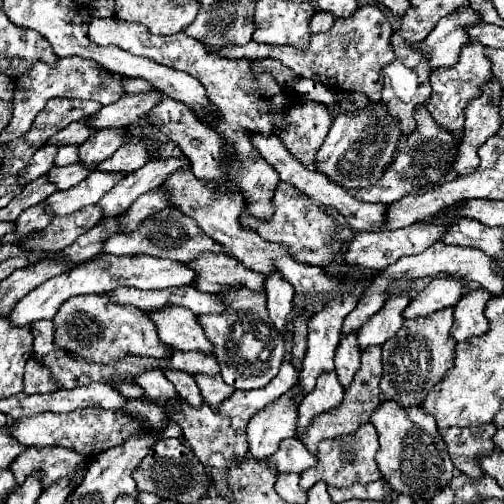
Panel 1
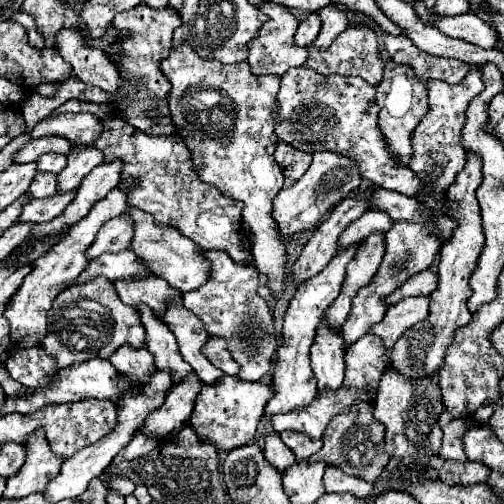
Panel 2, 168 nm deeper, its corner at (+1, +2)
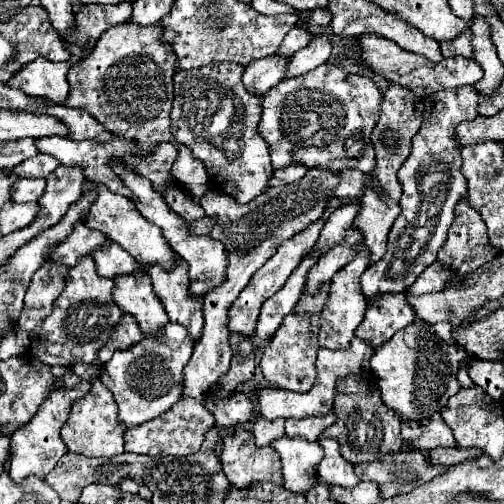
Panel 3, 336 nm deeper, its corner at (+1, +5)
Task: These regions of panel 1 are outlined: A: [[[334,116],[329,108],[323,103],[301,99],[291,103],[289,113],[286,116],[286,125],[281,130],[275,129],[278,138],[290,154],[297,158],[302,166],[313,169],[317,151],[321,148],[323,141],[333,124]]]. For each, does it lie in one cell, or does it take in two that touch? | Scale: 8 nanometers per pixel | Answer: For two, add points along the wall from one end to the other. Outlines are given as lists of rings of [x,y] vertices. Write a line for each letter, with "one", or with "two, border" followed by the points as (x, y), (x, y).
A: one

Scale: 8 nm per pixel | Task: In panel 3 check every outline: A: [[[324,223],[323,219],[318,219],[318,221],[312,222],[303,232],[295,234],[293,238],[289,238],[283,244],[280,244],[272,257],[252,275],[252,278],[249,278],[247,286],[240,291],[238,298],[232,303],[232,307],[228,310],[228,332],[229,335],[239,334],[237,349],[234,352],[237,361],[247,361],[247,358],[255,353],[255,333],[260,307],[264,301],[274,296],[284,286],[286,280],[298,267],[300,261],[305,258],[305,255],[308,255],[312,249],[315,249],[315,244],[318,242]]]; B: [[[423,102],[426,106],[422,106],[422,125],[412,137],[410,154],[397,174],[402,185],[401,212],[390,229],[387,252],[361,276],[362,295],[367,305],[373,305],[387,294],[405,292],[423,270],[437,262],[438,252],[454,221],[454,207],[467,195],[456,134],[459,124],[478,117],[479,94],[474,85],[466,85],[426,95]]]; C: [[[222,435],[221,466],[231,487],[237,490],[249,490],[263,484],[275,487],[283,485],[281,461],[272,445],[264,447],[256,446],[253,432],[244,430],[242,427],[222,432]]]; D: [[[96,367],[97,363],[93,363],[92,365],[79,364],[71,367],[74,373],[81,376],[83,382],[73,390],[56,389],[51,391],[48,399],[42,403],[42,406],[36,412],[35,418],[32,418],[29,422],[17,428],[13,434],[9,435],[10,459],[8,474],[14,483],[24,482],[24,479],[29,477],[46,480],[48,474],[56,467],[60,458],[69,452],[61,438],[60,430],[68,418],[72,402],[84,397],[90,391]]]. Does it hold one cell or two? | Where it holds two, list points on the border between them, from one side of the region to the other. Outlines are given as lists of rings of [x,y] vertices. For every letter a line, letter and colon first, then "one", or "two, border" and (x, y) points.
A: one
B: one
C: one
D: one

